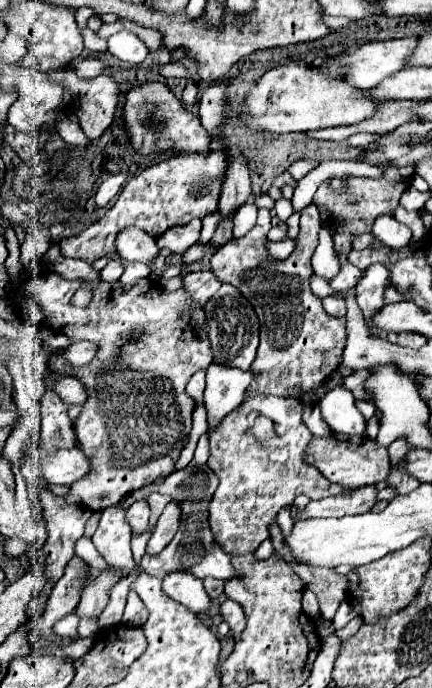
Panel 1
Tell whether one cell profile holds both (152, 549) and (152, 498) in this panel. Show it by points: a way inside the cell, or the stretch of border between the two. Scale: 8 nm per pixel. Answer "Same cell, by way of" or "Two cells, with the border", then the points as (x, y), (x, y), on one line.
Two cells, with the border (153, 527), (157, 524), (157, 521), (159, 520), (159, 517), (161, 516), (163, 509), (165, 509), (165, 507), (171, 501)

